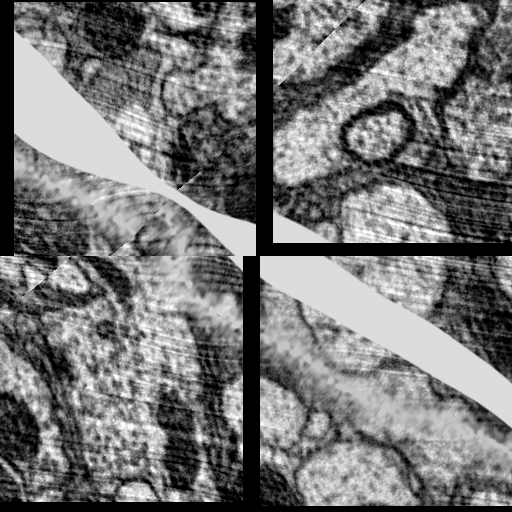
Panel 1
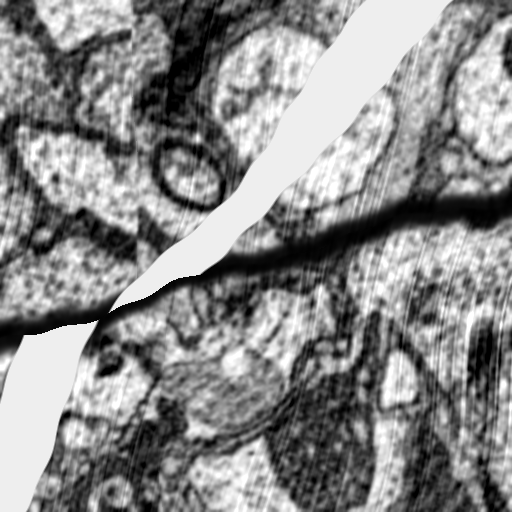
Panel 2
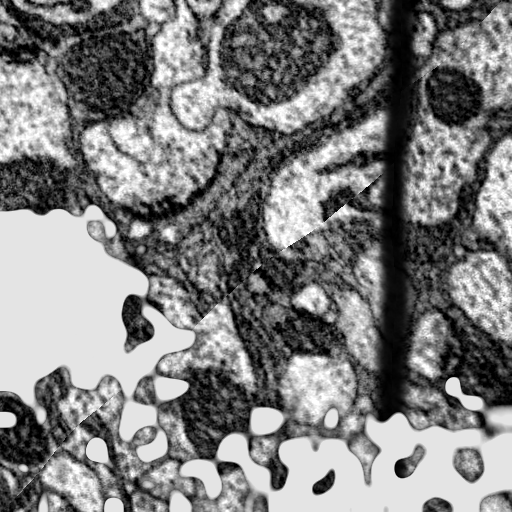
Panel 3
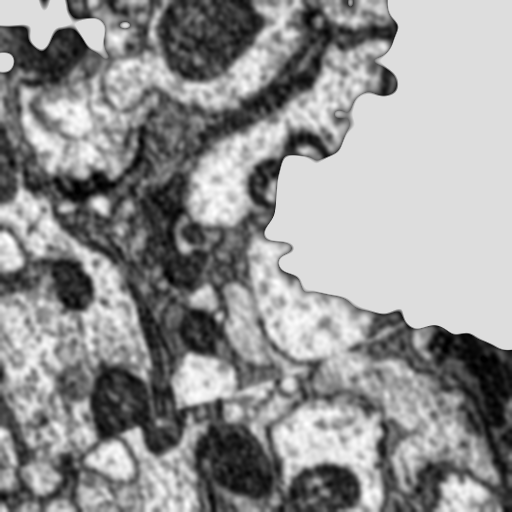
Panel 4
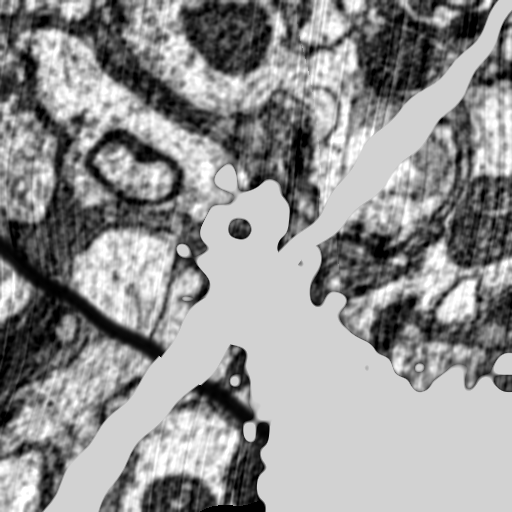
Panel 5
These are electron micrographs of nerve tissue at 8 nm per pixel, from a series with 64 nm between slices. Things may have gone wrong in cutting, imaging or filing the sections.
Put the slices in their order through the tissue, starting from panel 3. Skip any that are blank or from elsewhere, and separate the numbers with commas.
3, 4, 5, 1, 2

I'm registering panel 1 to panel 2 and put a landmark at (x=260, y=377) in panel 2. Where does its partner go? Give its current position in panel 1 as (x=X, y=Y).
(x=85, y=178)

